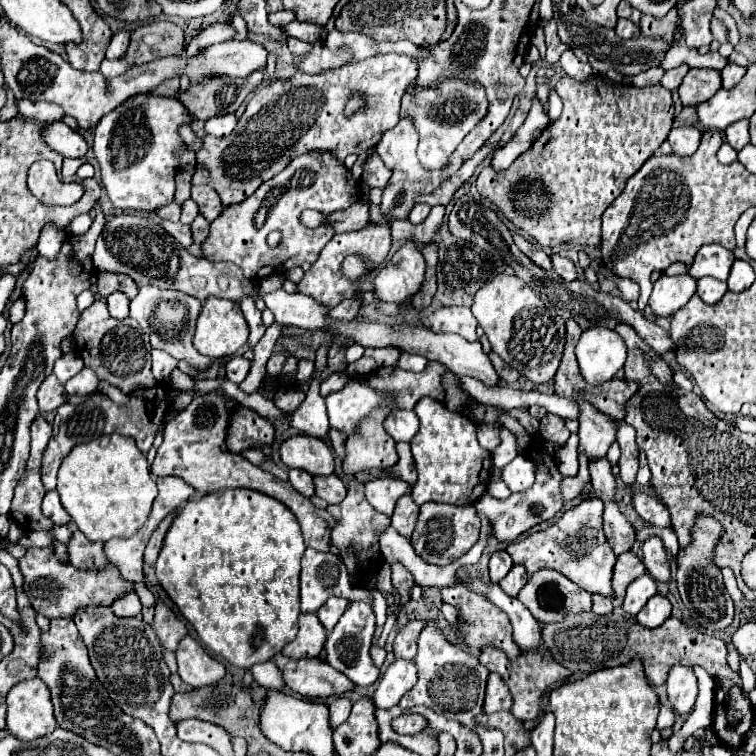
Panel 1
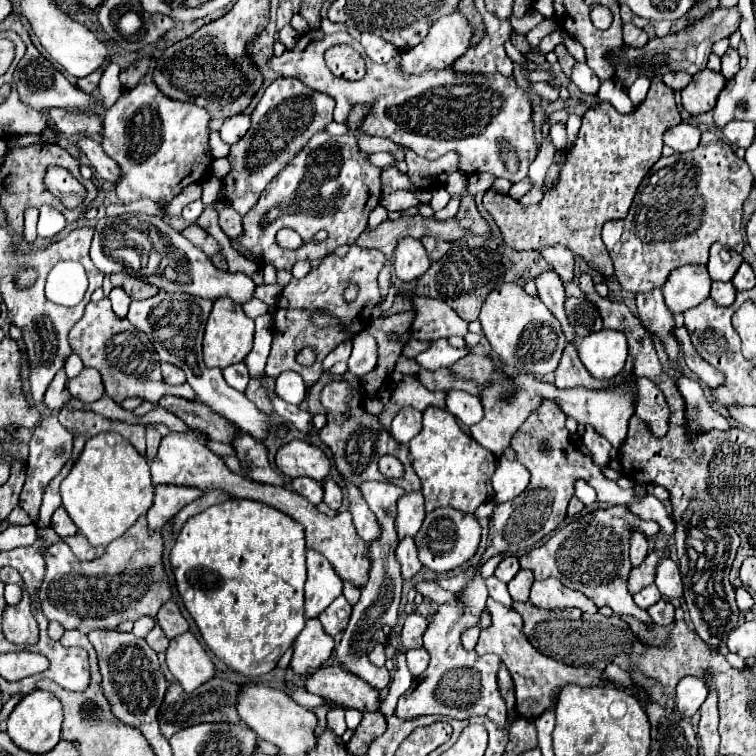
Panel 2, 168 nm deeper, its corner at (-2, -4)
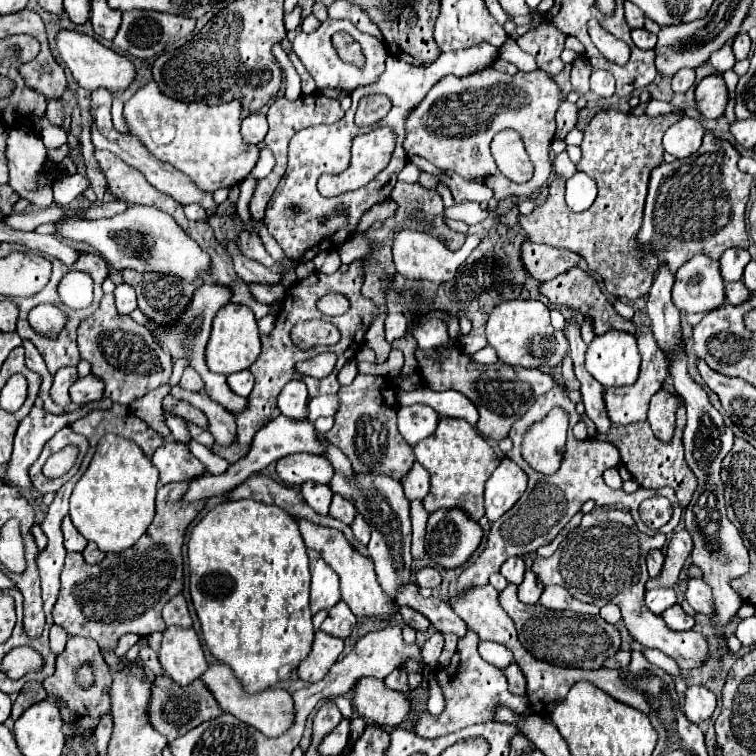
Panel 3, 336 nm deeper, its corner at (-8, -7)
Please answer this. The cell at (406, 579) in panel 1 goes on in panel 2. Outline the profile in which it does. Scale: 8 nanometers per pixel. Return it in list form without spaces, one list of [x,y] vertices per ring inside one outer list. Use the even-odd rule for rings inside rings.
[[[404,538],[398,548],[396,548],[396,560],[400,564],[400,572],[404,580],[412,580],[420,570],[422,564],[416,554],[416,546],[414,546],[414,538]]]

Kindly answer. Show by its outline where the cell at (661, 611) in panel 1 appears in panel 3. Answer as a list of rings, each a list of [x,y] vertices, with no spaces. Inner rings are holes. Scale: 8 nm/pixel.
[[[676,603],[674,607],[670,607],[670,609],[666,609],[664,613],[662,613],[662,619],[666,621],[666,625],[670,627],[670,629],[674,629],[674,631],[688,631],[688,629],[692,629],[694,627],[694,617],[690,617],[690,615],[686,615],[684,613],[684,609]]]

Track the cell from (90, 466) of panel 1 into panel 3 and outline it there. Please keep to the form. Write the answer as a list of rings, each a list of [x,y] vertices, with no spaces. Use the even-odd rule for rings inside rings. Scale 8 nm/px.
[[[104,435],[86,473],[72,491],[70,519],[88,541],[98,545],[98,549],[114,553],[124,551],[132,547],[152,523],[156,489],[158,469],[142,449],[120,435]]]

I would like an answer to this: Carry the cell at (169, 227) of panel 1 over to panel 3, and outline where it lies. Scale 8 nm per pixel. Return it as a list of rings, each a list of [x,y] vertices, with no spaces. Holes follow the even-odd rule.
[[[228,243],[226,245],[228,253],[234,257],[234,267],[236,273],[240,275],[240,279],[248,285],[276,285],[280,283],[280,273],[276,269],[266,269],[264,265],[258,265],[256,261],[248,261],[242,255],[238,255],[238,245],[236,243]]]

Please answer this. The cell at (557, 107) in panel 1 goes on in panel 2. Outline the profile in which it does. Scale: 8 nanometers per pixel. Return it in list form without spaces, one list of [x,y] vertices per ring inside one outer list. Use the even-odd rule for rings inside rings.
[[[556,122],[550,126],[550,140],[558,150],[566,146],[566,124],[564,122]]]

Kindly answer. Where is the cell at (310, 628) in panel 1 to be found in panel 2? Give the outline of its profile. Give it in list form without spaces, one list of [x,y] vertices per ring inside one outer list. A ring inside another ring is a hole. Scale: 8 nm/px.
[[[306,620],[304,630],[294,642],[294,654],[290,660],[290,668],[296,674],[312,674],[318,670],[332,654],[334,640],[328,636],[318,620]]]

